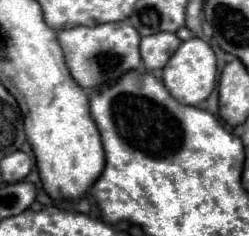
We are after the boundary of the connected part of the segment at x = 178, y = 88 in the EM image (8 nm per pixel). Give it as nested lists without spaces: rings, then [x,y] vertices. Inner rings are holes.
[[[190,38],[182,42],[180,48],[172,54],[168,64],[164,66],[162,80],[174,100],[180,100],[180,104],[198,106],[210,96],[210,92],[216,86],[216,56],[212,48],[202,38]]]

